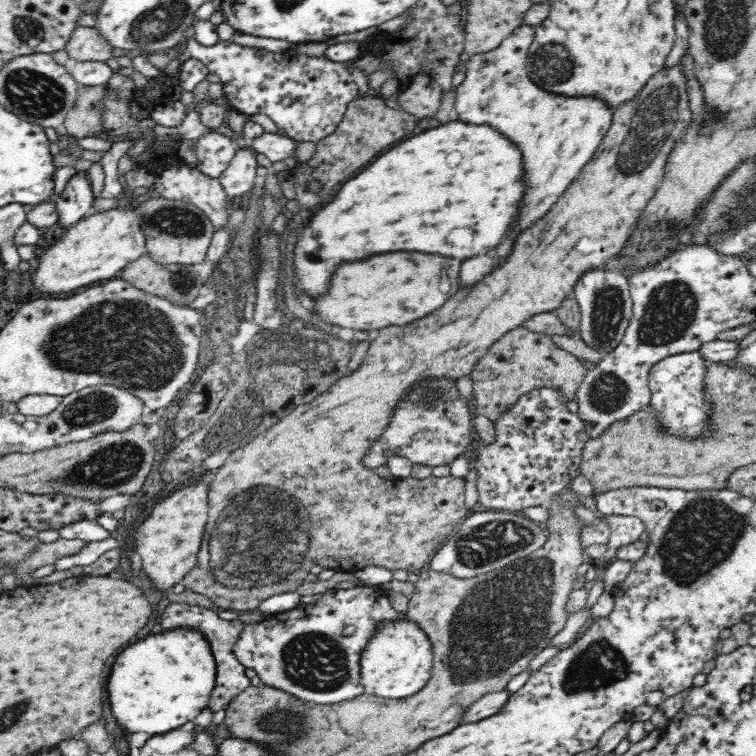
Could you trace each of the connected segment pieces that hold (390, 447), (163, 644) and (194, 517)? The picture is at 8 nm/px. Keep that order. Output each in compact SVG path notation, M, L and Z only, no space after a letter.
M430 377L414 383L395 404L389 423L364 455L363 465L370 470L387 464L390 455L403 456L414 465L426 464L432 468L440 464L451 465L454 458L463 455L470 446L473 423L468 402L448 377Z
M189 626L174 628L156 636L148 636L120 652L118 660L112 666L108 676L108 700L110 710L116 722L122 726L120 732L129 736L132 733L145 732L152 736L164 735L192 722L206 706L210 692L216 680L216 661L213 659L211 646L205 636Z
M190 484L154 506L151 514L133 533L134 552L142 560L142 570L160 592L169 592L182 576L194 568L207 523L209 484Z

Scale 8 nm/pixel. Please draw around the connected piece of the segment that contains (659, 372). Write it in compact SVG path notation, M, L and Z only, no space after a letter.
M694 351L668 356L651 368L649 374L650 405L657 422L667 434L680 438L700 438L704 434L710 434L708 422L710 422L712 407L704 397L706 364L702 354Z

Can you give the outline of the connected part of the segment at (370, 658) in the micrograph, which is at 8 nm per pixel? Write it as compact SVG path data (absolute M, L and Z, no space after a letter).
M412 619L390 620L378 630L362 650L360 674L364 693L384 699L404 699L426 686L432 672L432 647L428 635Z

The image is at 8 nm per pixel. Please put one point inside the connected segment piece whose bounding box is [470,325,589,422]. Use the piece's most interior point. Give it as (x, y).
(522, 360)

